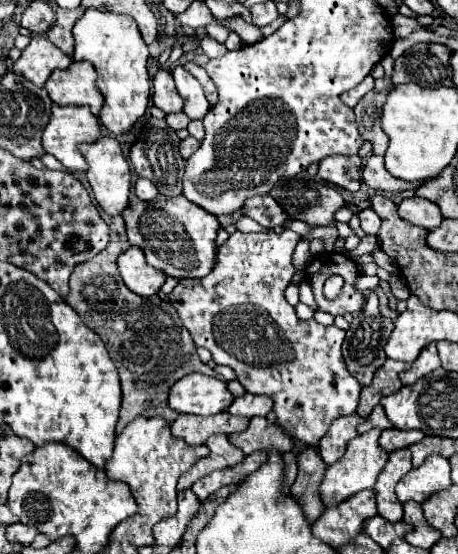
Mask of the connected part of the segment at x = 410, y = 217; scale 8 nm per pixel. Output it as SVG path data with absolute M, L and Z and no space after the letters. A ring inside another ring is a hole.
M420 197L404 199L398 205L398 213L408 223L418 225L418 227L424 227L428 231L432 231L434 227L438 227L442 223L440 207L436 203L430 203L428 199L420 199Z

